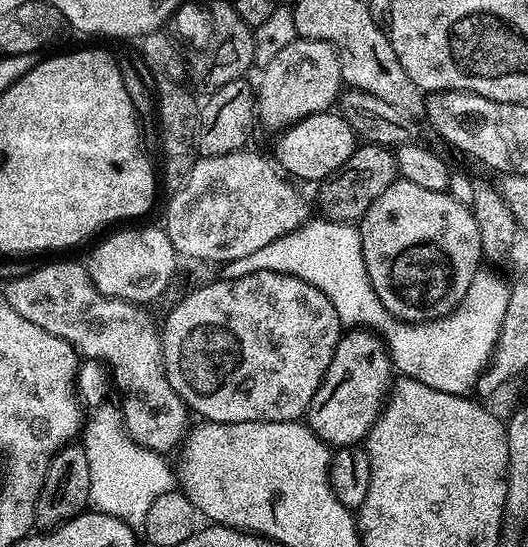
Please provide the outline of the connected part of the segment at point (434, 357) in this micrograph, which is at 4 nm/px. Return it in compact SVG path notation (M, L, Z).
M307 221L292 232L264 244L252 256L225 263L222 278L239 278L261 270L291 274L324 292L336 308L343 327L366 327L380 336L399 375L415 378L440 392L465 395L494 357L494 346L508 308L510 286L494 274L480 272L468 284L468 292L450 314L430 321L409 322L394 318L380 302L370 283L362 255L362 231L348 222Z

